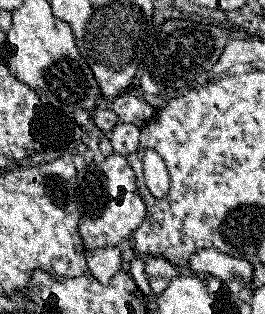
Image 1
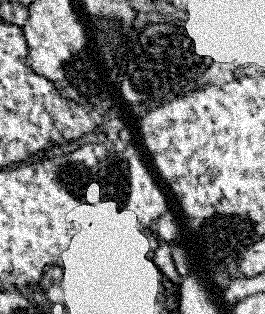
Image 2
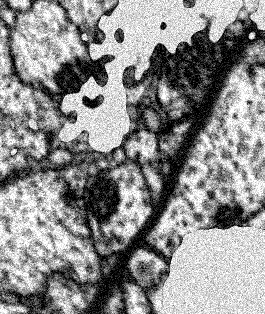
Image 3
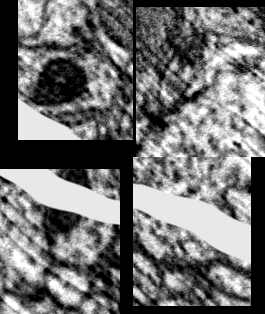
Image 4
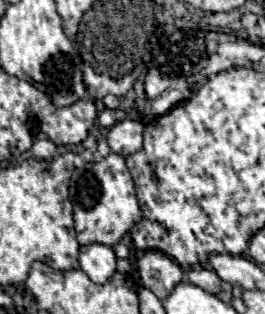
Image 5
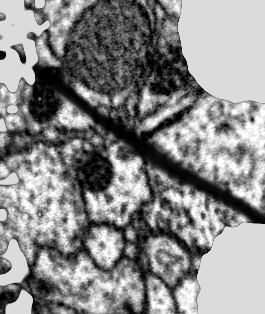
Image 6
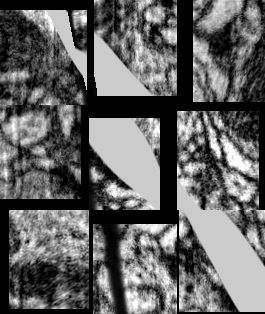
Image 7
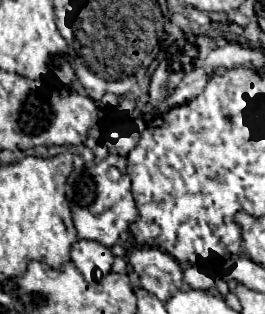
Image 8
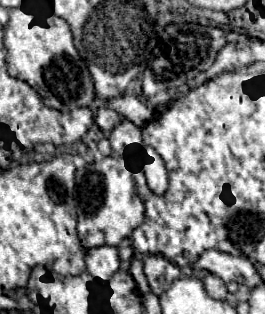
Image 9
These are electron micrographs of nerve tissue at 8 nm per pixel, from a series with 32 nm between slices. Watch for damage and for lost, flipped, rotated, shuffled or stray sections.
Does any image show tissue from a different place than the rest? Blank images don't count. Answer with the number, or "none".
7

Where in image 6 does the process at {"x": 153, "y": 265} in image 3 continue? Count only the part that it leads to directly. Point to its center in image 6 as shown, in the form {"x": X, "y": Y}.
{"x": 169, "y": 258}

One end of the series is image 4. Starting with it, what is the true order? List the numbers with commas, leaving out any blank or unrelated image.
4, 8, 6, 5, 3, 9, 1, 2

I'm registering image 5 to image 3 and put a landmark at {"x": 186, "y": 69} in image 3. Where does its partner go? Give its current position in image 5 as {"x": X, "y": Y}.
{"x": 172, "y": 62}

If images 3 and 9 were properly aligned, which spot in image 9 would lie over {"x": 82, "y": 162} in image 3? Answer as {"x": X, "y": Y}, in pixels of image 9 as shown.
{"x": 67, "y": 154}

